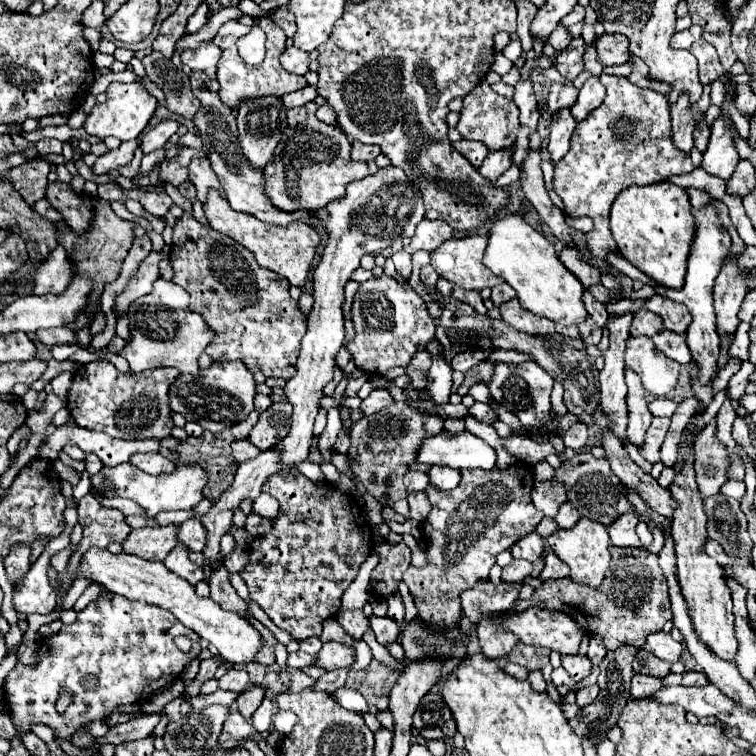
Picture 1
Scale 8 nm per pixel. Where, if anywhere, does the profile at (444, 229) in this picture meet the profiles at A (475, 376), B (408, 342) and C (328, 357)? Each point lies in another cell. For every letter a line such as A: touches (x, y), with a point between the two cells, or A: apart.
A: apart
B: apart
C: touches (415, 227)

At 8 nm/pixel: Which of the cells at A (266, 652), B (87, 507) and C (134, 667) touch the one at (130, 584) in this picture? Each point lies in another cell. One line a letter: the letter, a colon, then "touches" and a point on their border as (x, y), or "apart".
A: touches (257, 651)
B: touches (86, 552)
C: touches (159, 607)

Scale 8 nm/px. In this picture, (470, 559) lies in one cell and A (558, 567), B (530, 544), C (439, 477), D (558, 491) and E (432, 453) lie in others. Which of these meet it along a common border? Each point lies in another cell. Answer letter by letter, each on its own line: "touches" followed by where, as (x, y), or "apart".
A: apart
B: touches (520, 538)
C: touches (455, 487)
D: touches (533, 503)
E: touches (478, 467)

